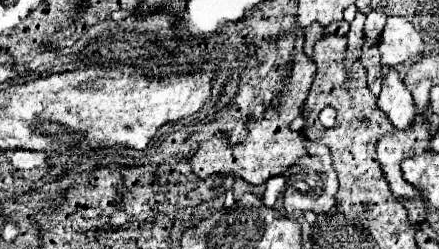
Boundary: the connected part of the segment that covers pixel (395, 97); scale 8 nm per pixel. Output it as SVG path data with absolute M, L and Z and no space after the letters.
M390 70L388 76L382 80L378 106L388 114L398 130L408 130L408 126L412 126L416 118L416 108L412 102L412 94L408 94L408 88L398 78L396 70Z

